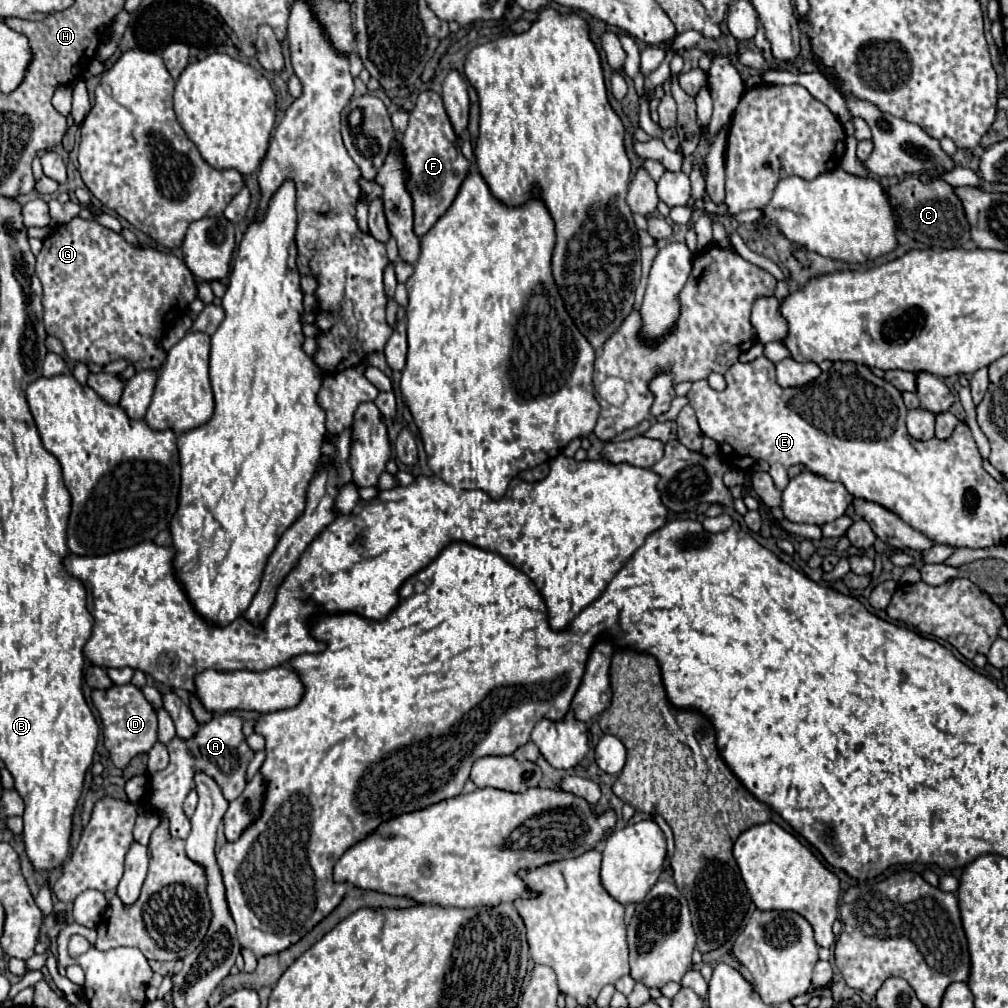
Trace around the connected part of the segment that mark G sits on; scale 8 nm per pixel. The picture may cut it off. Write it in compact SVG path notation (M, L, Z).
M73 218L45 238L43 250L37 256L37 276L43 284L47 334L61 340L71 372L75 362L105 366L119 358L127 358L137 370L149 366L161 368L165 352L157 348L155 342L165 334L171 320L187 312L189 304L197 296L193 274L183 260L153 248L133 248L121 234L83 218Z

